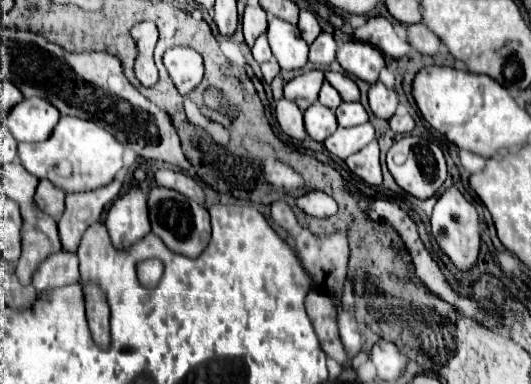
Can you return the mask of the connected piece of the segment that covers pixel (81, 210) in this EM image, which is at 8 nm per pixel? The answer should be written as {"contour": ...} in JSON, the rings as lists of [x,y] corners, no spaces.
{"contour":[[[121,170],[113,182],[91,190],[91,192],[79,192],[79,194],[67,194],[65,198],[65,212],[59,220],[59,236],[65,250],[75,252],[79,246],[79,240],[83,232],[99,220],[103,208],[111,204],[123,190],[123,176]]]}

